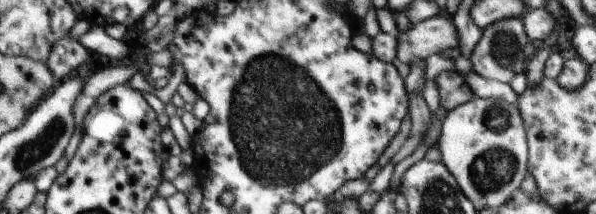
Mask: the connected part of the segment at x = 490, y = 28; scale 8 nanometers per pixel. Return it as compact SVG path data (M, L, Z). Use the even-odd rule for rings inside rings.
M505 19L488 25L483 28L480 40L469 56L473 71L485 79L510 84L518 73L526 71L528 58L522 50L529 41L523 22L520 19Z

